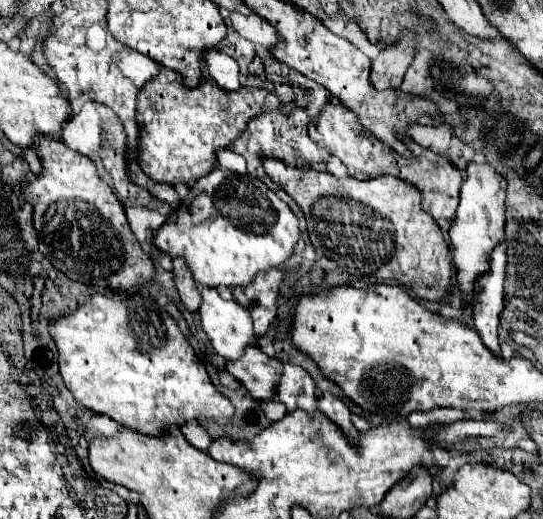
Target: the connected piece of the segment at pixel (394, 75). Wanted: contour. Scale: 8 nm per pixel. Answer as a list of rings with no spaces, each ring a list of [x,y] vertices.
[[[406,31],[396,45],[384,47],[380,55],[372,61],[372,85],[376,89],[400,87],[406,69],[412,65],[416,55],[416,33]]]

